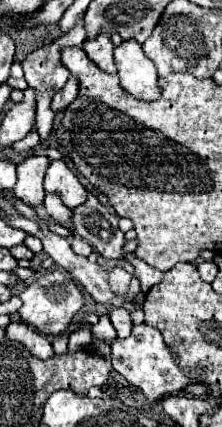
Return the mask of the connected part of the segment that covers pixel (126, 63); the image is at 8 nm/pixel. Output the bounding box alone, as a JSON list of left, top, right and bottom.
[113,39,159,101]

